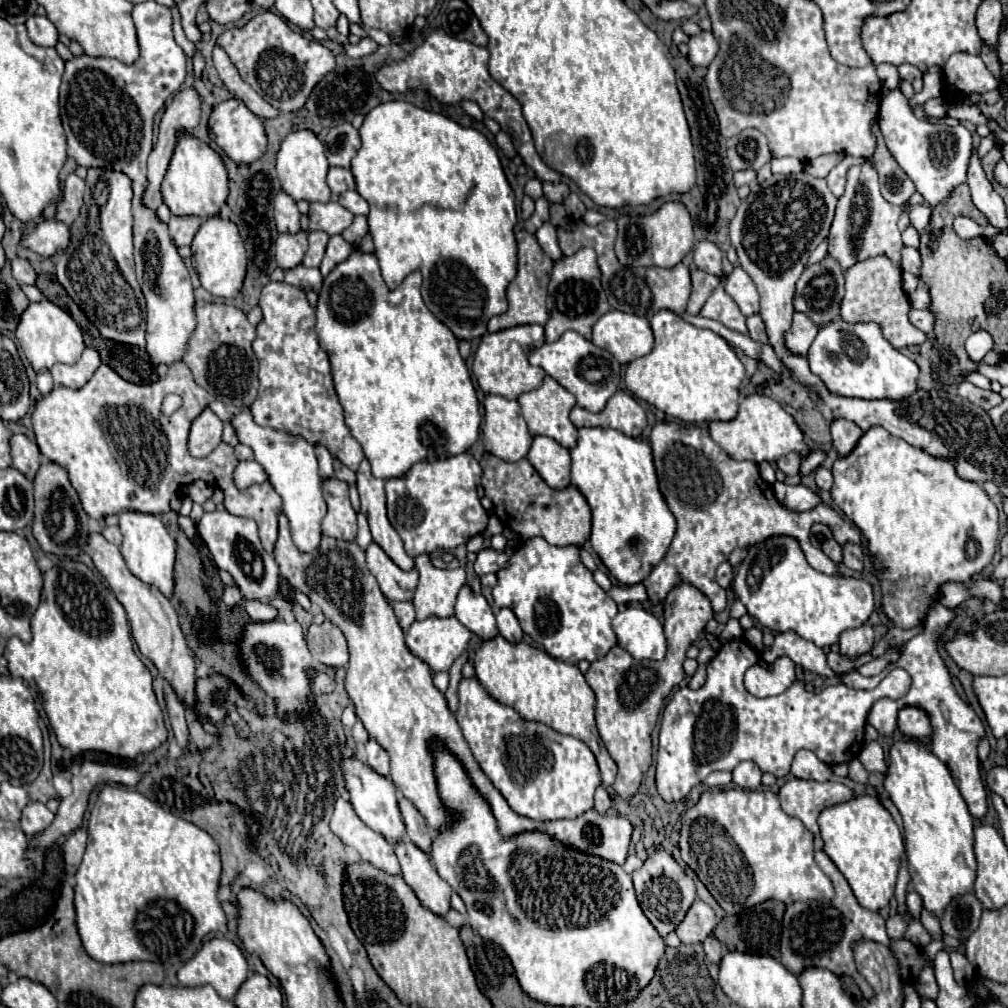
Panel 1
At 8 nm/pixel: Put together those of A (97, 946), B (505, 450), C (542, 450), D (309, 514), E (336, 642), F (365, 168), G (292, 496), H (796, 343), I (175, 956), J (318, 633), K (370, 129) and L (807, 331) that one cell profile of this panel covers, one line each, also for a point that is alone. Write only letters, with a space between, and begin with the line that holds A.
A I
B
C
D G
E J
F K
H L

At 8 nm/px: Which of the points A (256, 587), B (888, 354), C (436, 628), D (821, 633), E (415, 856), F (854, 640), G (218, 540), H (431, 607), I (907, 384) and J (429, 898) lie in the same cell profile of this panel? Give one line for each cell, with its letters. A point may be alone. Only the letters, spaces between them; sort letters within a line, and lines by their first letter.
A G
B I
C
D
E J
F
H

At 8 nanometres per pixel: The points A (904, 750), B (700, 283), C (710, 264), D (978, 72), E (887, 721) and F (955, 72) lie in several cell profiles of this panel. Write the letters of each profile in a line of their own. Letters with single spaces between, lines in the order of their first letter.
A
B
C
D F
E

